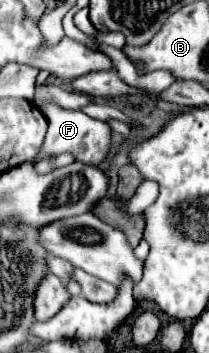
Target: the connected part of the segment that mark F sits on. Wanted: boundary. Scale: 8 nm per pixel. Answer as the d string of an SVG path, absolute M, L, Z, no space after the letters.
M52 100L44 102L40 106L40 112L44 112L44 118L48 120L48 132L46 132L46 142L42 146L42 152L36 160L40 160L42 156L54 156L54 154L70 152L70 154L74 154L76 160L98 166L108 158L110 146L112 146L112 128L108 122L94 120L94 118L86 116L82 110L66 110Z

